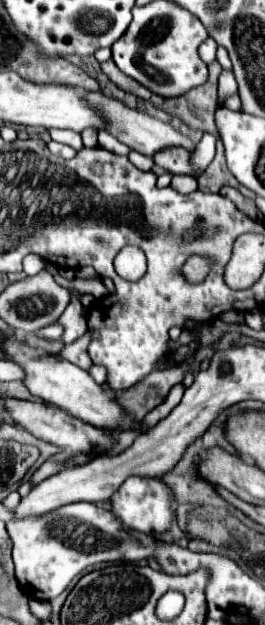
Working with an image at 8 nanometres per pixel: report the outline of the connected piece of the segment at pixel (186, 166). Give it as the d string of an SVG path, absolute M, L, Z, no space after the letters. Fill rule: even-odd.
M172 147L172 149L164 149L160 153L154 155L154 163L160 165L162 169L166 169L172 175L196 175L190 163L192 155L182 149L182 147Z

